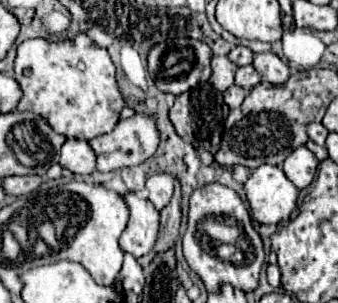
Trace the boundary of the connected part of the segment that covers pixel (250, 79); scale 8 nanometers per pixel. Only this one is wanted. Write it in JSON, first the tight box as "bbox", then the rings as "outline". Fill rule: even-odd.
{"bbox":[236,65,260,89],"outline":[[[246,65],[246,67],[240,67],[236,71],[236,85],[242,87],[242,89],[252,89],[254,85],[260,83],[260,73],[252,67],[252,65]]]}

